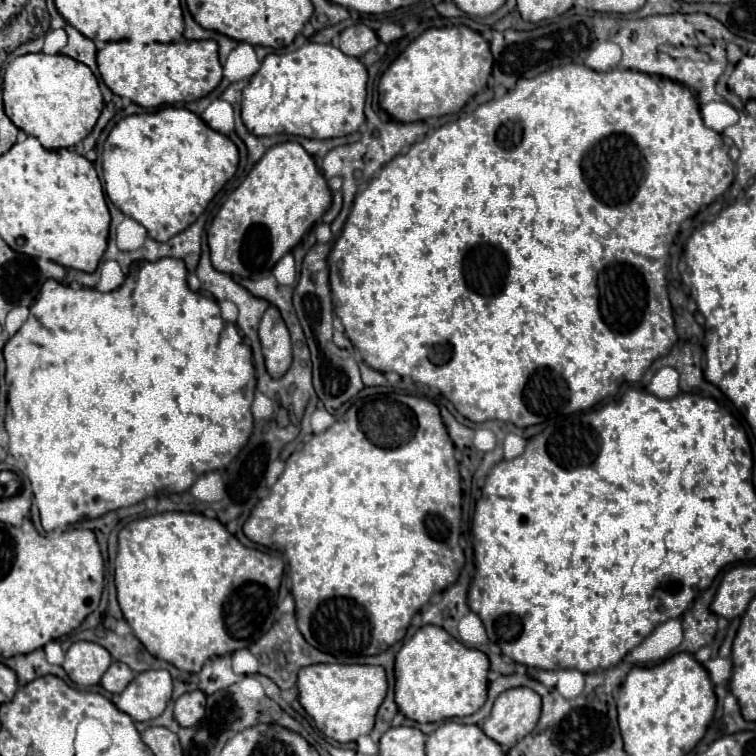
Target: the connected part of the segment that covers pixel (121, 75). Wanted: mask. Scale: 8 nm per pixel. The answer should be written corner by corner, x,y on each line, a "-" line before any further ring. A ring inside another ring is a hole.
214,39
174,43
158,41
94,41
96,62
102,81
120,97
128,97
142,107
162,107
186,103
208,95
222,79
222,65
218,61
218,43

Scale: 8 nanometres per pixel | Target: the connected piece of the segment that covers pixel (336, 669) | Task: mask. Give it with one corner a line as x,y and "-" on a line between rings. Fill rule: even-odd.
308,665
300,669
296,685
300,703
312,715
316,727
338,743
356,741
360,735
368,735
372,731
378,707
388,691
384,667
374,665

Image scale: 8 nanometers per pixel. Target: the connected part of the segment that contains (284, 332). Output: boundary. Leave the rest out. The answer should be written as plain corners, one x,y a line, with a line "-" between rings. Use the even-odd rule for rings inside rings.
274,305
264,311
258,333
262,341
266,369
274,379
278,379
288,371
292,363
292,345
286,323

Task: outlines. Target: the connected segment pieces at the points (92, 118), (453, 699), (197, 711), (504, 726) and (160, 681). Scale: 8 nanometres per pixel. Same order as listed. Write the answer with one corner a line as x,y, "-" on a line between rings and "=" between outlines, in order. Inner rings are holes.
26,53
16,57
6,69
2,95
10,121
24,133
38,137
46,149
68,149
80,143
92,131
104,107
96,75
68,55
=
424,625
396,655
396,703
416,723
472,715
486,701
488,667
490,661
482,651
462,645
442,627
=
202,691
184,693
174,703
174,719
182,727
192,727
204,715
204,707
206,707
206,695
=
528,687
504,691
492,707
490,719
482,725
484,733
502,747
516,745
536,727
542,711
542,697
=
150,669
138,673
122,691
118,709
128,713
134,721
150,721
166,709
172,697
172,677
166,669

